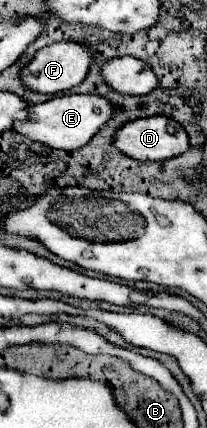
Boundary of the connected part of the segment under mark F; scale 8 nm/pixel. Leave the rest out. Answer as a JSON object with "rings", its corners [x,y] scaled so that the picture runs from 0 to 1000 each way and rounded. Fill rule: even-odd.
{"rings":[[[271,98],[271,103],[242,103],[242,107],[222,107],[222,112],[203,112],[164,126],[164,136],[97,164],[97,192],[116,196],[126,210],[193,215],[193,220],[319,215],[415,182],[435,145],[444,140],[435,140],[425,117],[396,112],[386,103],[367,103],[367,98]]]}

